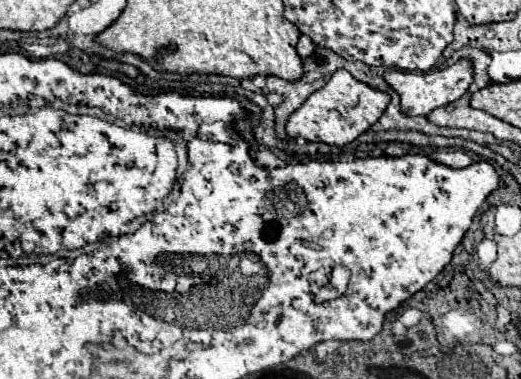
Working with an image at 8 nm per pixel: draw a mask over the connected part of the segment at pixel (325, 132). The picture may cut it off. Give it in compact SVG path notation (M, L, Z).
M338 69L322 89L312 93L304 105L290 115L286 131L290 137L304 137L306 141L322 141L342 147L368 131L380 119L388 101L390 97L386 91L372 89L370 85L356 81L356 77L352 77L346 69Z

